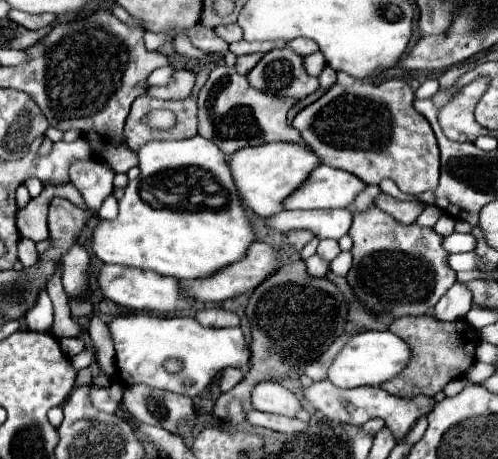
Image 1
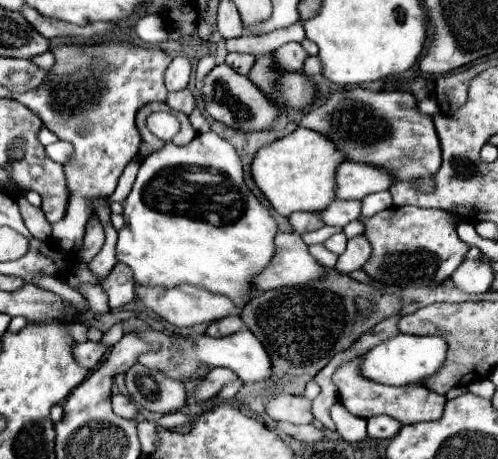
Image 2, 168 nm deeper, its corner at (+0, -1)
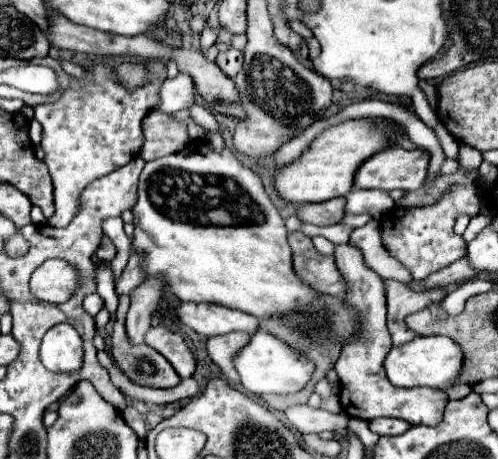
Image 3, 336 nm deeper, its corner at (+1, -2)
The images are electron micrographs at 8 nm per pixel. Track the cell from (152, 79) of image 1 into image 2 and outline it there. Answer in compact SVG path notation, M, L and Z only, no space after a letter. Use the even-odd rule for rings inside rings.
M175 56L165 72L165 86L169 92L187 88L191 76L191 62L187 56Z

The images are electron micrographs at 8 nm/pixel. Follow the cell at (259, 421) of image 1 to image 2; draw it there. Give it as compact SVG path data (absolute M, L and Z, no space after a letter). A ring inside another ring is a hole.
M279 422L277 424L285 434L301 440L301 442L321 442L323 438L323 430L307 424L307 426L297 426L297 424L289 424L289 422Z

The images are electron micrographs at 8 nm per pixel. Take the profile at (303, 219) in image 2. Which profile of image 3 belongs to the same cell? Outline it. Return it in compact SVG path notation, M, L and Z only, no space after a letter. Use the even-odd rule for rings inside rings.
M330 199L330 201L324 201L324 203L318 203L318 205L302 205L298 211L296 211L298 219L302 223L312 223L312 225L334 225L338 223L342 217L344 217L344 199Z

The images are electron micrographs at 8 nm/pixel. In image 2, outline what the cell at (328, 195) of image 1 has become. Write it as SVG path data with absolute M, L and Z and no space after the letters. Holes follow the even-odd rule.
M343 162L337 168L337 198L339 200L359 200L367 194L389 190L393 180L385 170L377 170L377 166L363 166L361 162Z

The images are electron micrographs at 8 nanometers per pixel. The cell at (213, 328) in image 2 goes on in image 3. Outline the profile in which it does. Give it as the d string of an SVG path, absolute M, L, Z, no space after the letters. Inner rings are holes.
M228 333L228 335L216 335L210 337L206 341L206 351L210 355L210 359L222 369L222 375L226 377L226 381L234 387L238 387L240 377L232 365L232 355L236 355L236 351L240 351L240 347L244 347L244 343L248 343L250 335L248 333Z

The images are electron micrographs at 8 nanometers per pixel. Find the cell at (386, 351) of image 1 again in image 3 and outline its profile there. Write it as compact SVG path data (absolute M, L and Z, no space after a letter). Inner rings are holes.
M414 337L412 341L392 347L384 359L384 369L392 385L396 387L436 387L446 391L449 400L466 397L472 387L470 385L454 385L454 379L462 367L460 347L450 337Z

